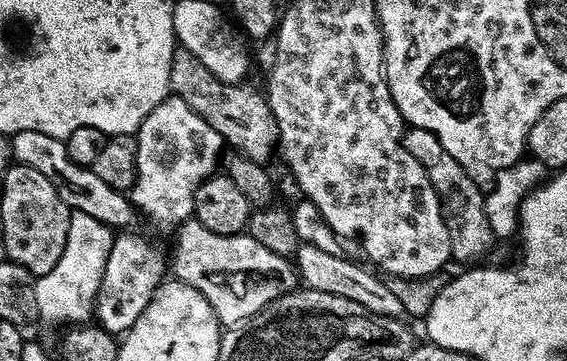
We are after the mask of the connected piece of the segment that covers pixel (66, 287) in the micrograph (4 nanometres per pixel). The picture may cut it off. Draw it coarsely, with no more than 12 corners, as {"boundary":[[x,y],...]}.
{"boundary":[[71,212],[61,261],[35,280],[42,322],[92,318],[115,244]]}

